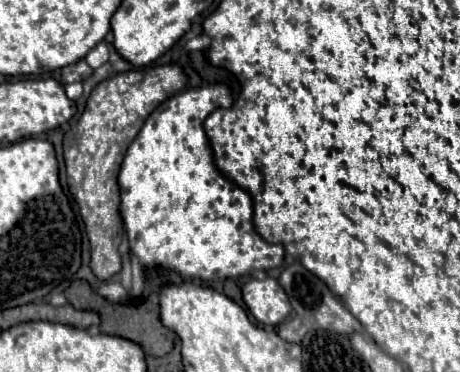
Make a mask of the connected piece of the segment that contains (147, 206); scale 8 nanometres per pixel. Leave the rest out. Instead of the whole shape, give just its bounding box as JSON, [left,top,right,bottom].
[117,84,283,282]

